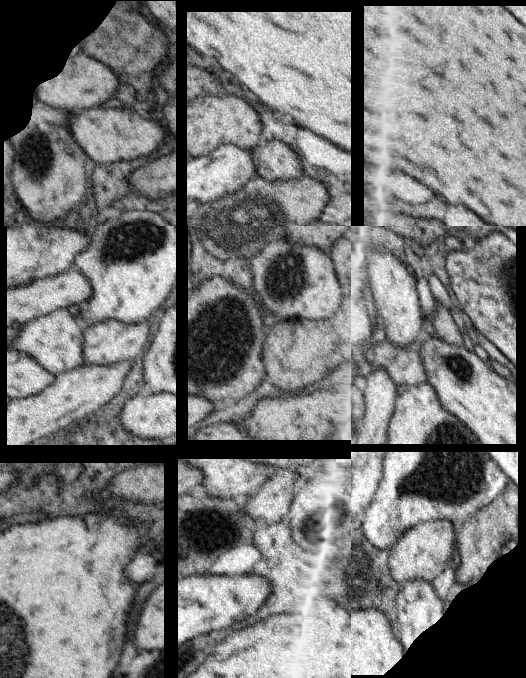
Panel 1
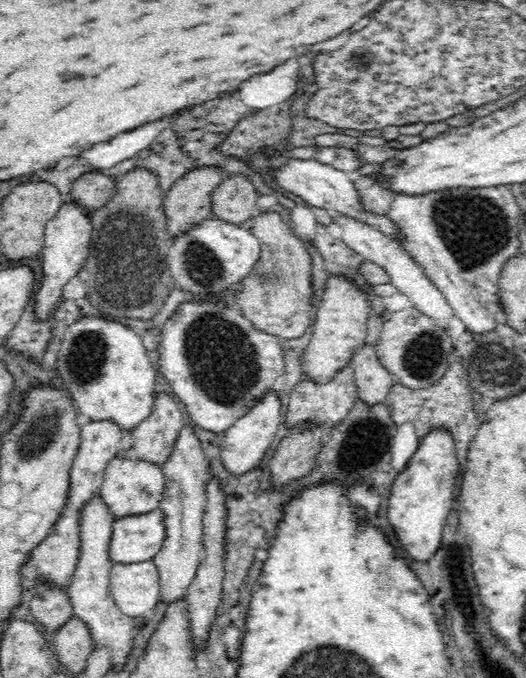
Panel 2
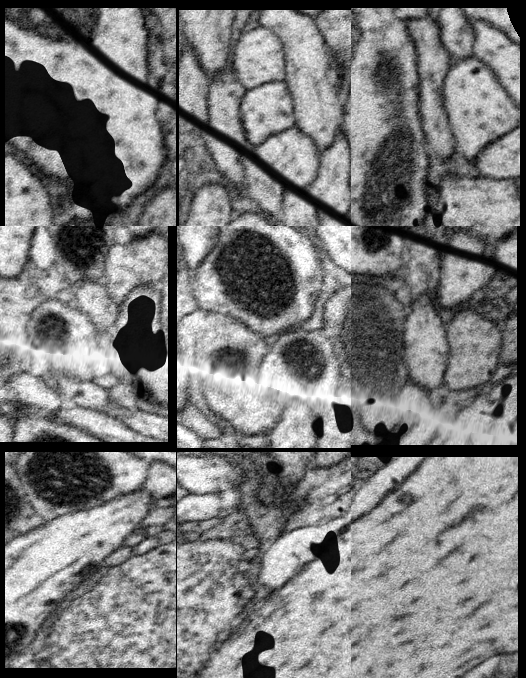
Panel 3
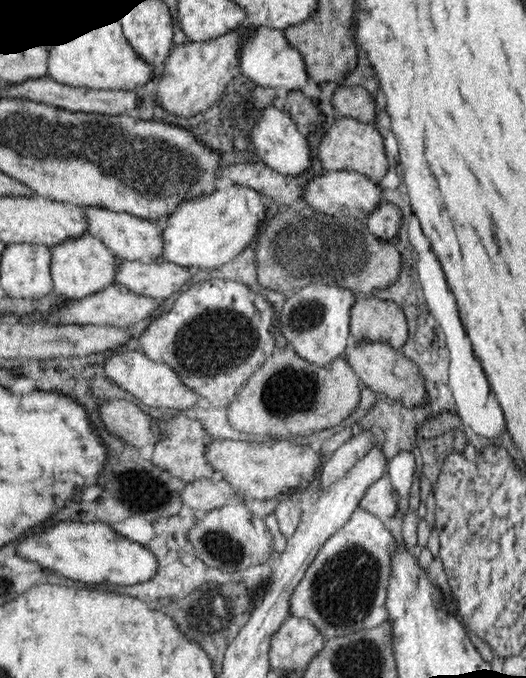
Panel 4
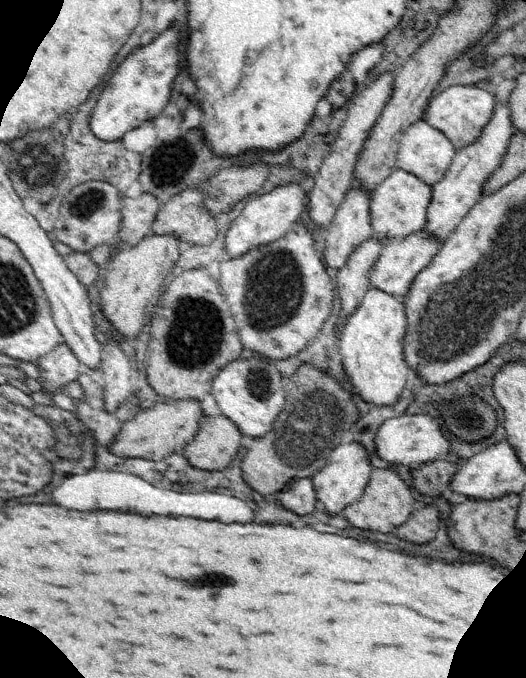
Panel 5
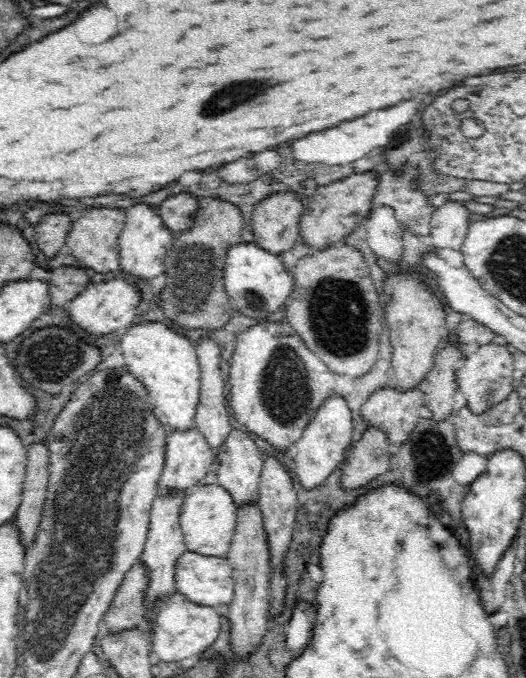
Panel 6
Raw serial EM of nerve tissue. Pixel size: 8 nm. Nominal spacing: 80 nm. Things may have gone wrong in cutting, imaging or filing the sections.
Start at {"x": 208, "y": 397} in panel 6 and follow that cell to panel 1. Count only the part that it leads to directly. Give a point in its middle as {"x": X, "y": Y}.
{"x": 108, "y": 343}

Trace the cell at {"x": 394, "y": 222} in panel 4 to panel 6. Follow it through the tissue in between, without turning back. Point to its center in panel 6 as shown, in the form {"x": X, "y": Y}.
{"x": 176, "y": 211}

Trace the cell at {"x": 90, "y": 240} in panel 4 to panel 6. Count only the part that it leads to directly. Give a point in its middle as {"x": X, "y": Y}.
{"x": 206, "y": 517}

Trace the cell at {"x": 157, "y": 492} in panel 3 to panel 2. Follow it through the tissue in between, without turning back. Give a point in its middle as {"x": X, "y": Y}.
{"x": 375, "y": 199}

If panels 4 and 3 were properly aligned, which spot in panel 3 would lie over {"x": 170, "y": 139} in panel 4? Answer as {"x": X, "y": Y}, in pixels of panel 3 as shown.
{"x": 411, "y": 211}

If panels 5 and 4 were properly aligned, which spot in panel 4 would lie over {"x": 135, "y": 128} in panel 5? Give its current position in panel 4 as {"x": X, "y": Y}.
{"x": 134, "y": 550}

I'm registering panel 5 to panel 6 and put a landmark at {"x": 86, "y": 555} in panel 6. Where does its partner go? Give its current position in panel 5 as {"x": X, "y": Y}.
{"x": 514, "y": 218}

